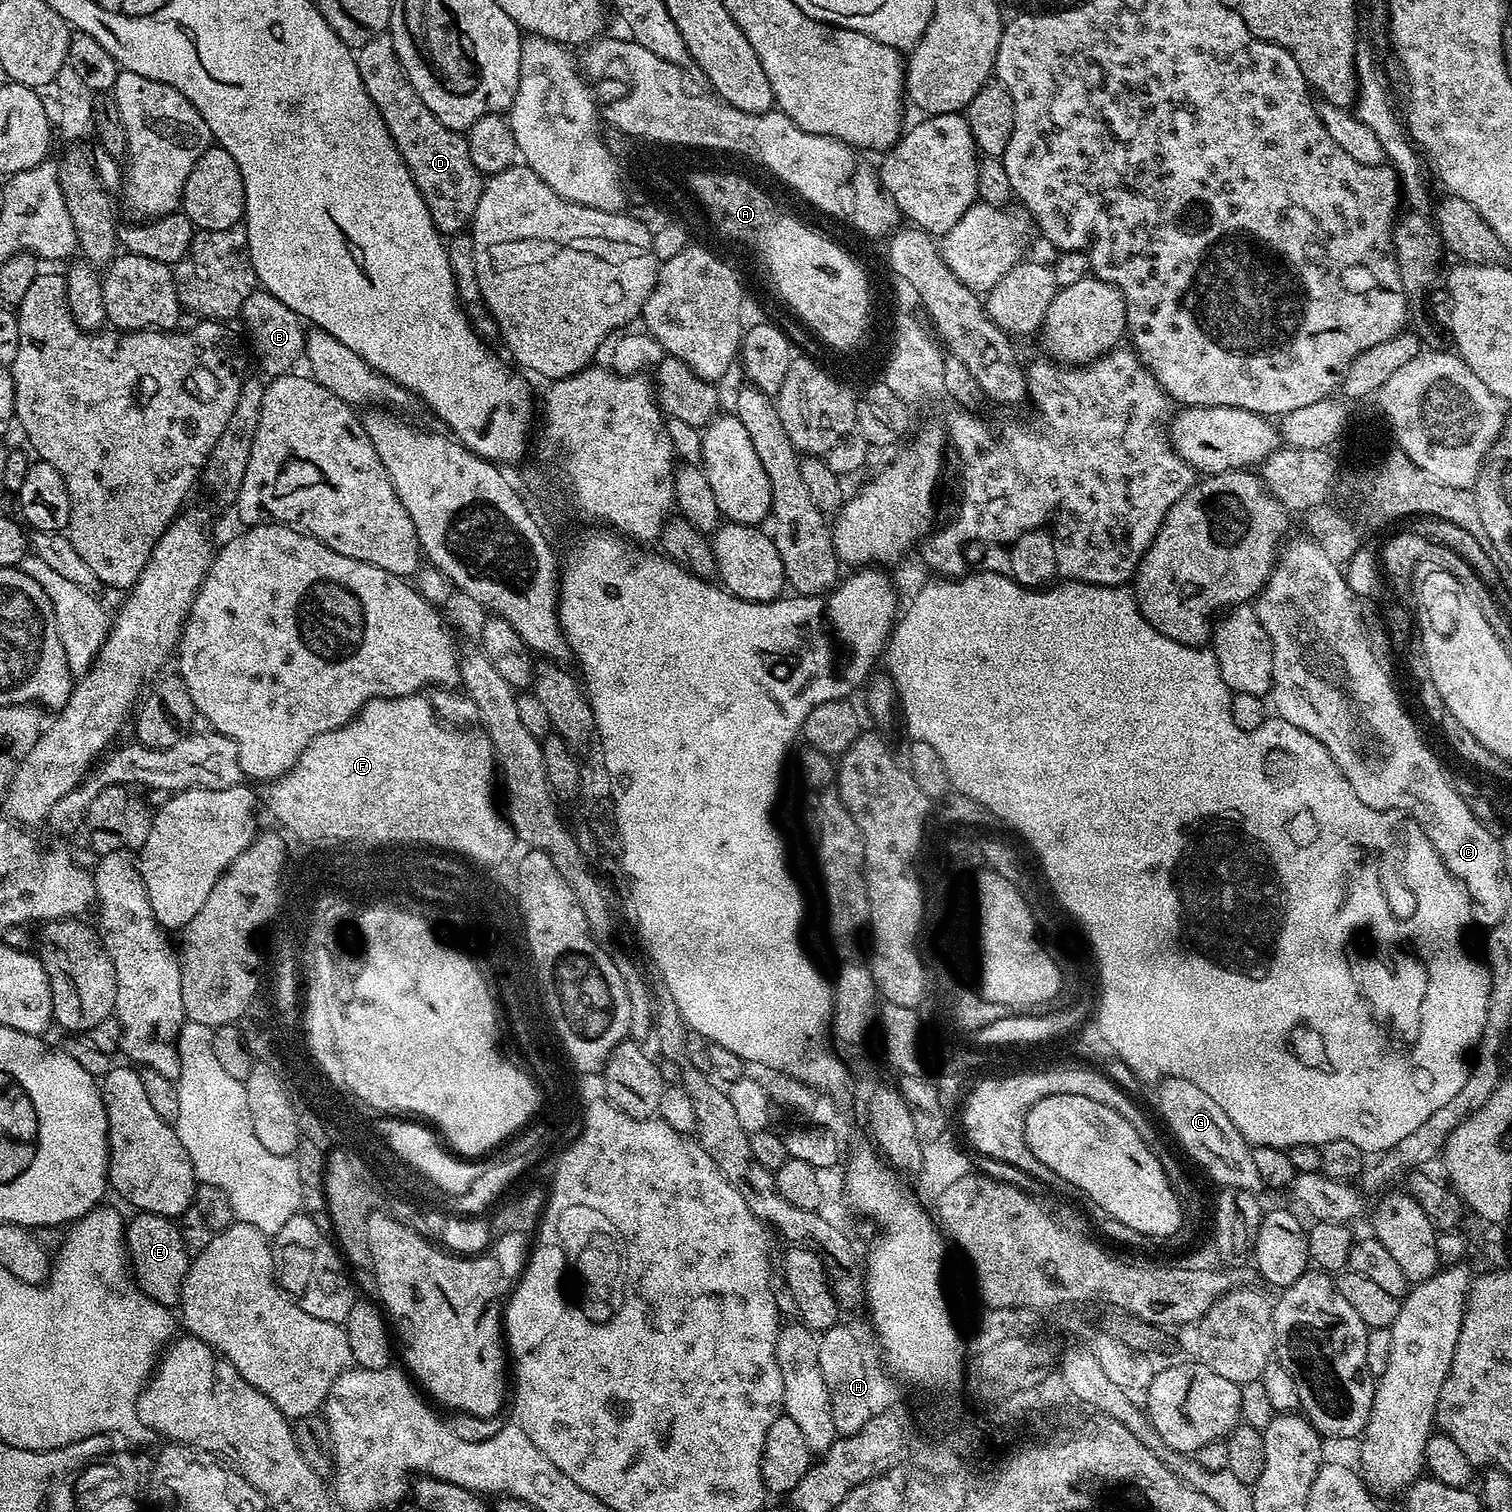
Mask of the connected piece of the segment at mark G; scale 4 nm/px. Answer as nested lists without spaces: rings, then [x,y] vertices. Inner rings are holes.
[[[1169,1076],[1159,1081],[1160,1089],[1156,1092],[1156,1104],[1160,1107],[1160,1116],[1168,1123],[1176,1140],[1188,1151],[1188,1156],[1204,1168],[1212,1180],[1217,1180],[1224,1188],[1241,1188],[1247,1192],[1259,1193],[1262,1185],[1260,1175],[1254,1166],[1252,1148],[1240,1131],[1226,1116],[1226,1110],[1214,1102],[1194,1082],[1177,1076]]]

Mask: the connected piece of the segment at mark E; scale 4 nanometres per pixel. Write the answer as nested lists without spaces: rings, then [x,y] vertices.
[[[137,1211],[135,1215],[126,1224],[128,1259],[134,1279],[154,1302],[175,1305],[190,1263],[190,1249],[185,1243],[181,1225],[175,1219],[153,1212]]]

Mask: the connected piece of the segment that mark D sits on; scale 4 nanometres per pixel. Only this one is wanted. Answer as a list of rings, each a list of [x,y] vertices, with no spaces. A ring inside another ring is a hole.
[[[381,34],[366,42],[355,53],[355,58],[358,74],[362,78],[362,86],[366,86],[366,94],[370,94],[378,114],[382,114],[382,122],[386,122],[390,130],[390,138],[394,138],[394,146],[398,146],[398,154],[402,154],[404,164],[410,170],[426,206],[430,209],[430,218],[434,226],[448,238],[463,233],[472,223],[472,215],[480,201],[480,192],[486,183],[485,177],[471,161],[467,135],[442,126],[442,122],[438,122],[438,118],[430,114],[426,102],[418,98],[418,90],[410,86],[410,78],[406,78],[398,62],[391,35]]]

